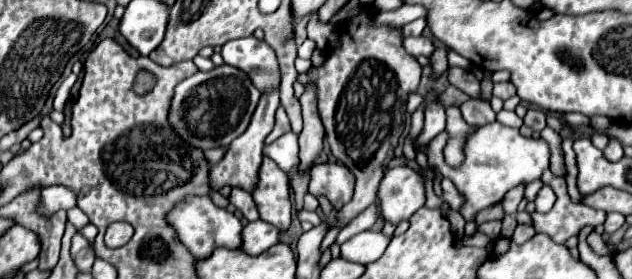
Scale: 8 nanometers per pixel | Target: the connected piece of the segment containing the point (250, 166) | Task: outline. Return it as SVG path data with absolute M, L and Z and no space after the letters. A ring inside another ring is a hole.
M272 89L268 93L264 93L258 101L258 107L252 115L252 121L248 125L248 129L230 143L230 149L226 151L226 155L222 157L220 163L210 167L210 195L220 191L220 187L224 185L232 185L232 187L242 187L246 191L252 191L252 187L256 185L258 179L258 167L262 163L262 149L264 149L264 139L266 135L272 131L274 127L274 113L280 107L280 91Z

